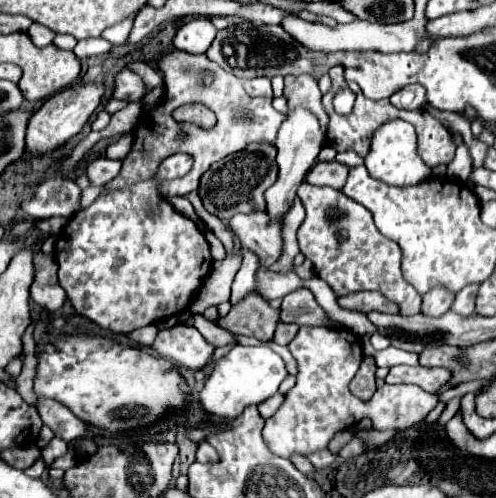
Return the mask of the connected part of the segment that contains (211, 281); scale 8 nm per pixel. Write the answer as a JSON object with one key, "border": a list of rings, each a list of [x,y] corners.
{"border":[[[226,255],[224,261],[214,261],[212,271],[206,277],[206,285],[200,289],[198,299],[194,301],[190,313],[204,313],[210,305],[220,305],[230,301],[230,285],[234,281],[236,271],[240,269],[240,255]]]}

